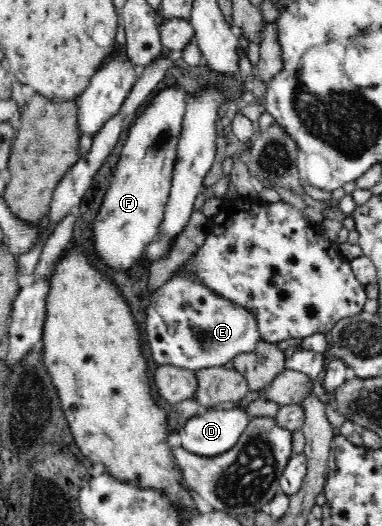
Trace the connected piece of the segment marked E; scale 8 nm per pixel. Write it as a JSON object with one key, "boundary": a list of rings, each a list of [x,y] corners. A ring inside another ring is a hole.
{"boundary":[[[175,272],[150,294],[146,331],[155,366],[177,366],[199,371],[224,366],[236,355],[253,351],[261,341],[255,316],[223,299],[192,275]]]}

